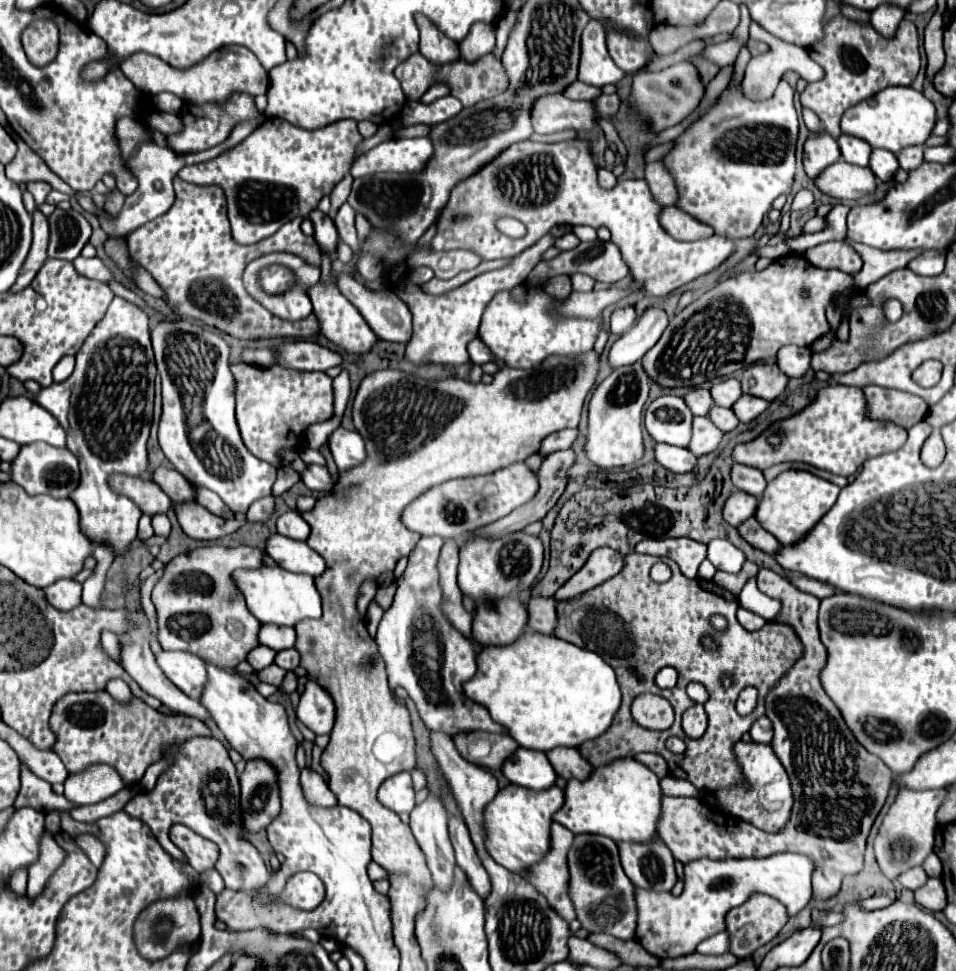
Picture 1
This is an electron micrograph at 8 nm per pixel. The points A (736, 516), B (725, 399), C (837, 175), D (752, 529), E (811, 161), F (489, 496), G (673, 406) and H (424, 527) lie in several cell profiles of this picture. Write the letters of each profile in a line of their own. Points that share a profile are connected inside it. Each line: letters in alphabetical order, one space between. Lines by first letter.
A
B
C
D
E
F H
G

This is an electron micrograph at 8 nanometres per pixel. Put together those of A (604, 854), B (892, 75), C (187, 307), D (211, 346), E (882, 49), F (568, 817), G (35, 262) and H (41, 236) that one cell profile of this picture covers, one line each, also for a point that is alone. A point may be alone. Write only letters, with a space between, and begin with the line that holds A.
A
B E
C
D
F
G H

